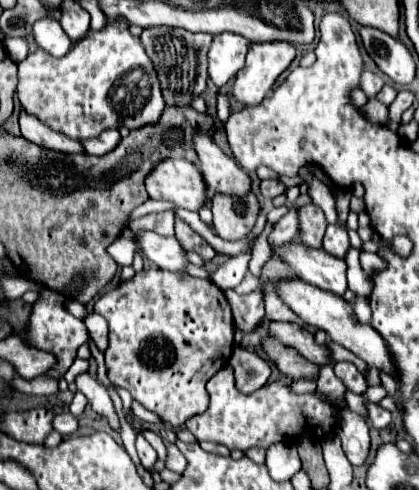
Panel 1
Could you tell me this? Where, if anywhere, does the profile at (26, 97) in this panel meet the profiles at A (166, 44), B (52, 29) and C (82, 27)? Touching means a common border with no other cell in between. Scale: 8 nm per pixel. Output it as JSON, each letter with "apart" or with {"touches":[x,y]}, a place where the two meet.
{"A":{"touches":[154,69]},"B":{"touches":[53,55]},"C":{"touches":[84,36]}}

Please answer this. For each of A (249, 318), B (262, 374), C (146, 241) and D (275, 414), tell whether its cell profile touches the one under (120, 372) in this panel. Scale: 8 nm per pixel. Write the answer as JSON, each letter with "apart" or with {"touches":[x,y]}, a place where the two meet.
{"A":{"touches":[229,308]},"B":{"touches":[231,353]},"C":{"touches":[170,271]},"D":{"touches":[208,396]}}

